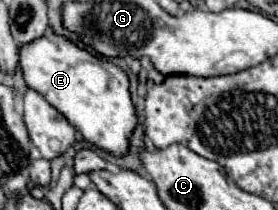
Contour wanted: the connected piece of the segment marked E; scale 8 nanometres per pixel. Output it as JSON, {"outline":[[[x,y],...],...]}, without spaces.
{"outline":[[[46,34],[18,50],[28,88],[44,94],[44,98],[68,118],[82,138],[100,150],[116,156],[128,148],[128,138],[136,126],[136,110],[128,92],[128,76],[110,58],[90,54],[60,34]]]}

